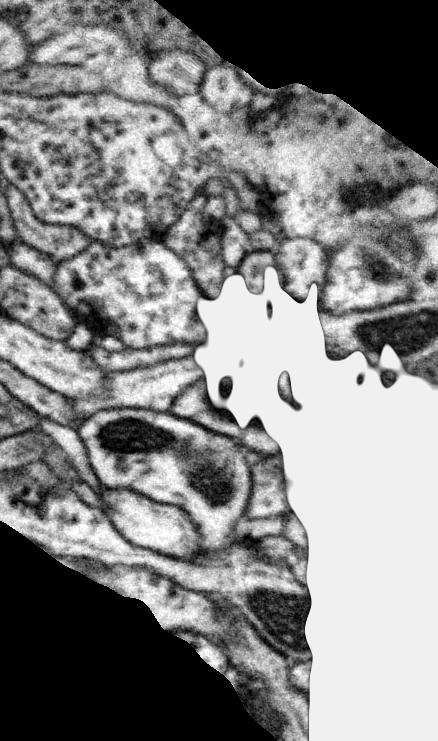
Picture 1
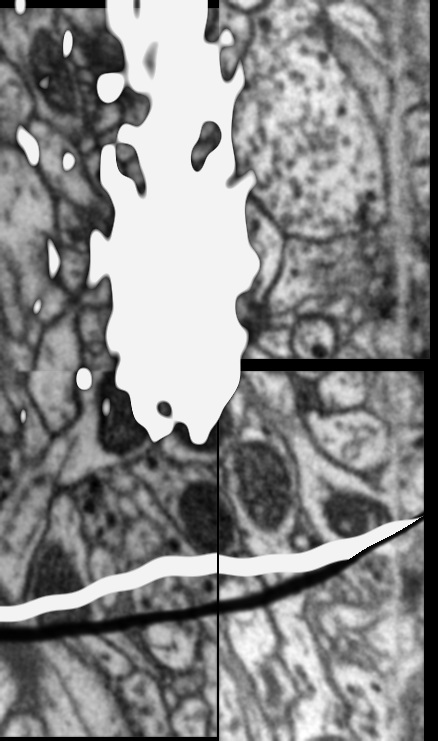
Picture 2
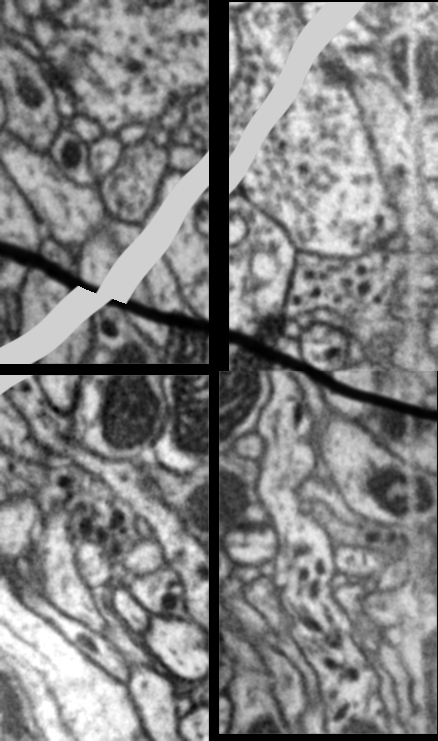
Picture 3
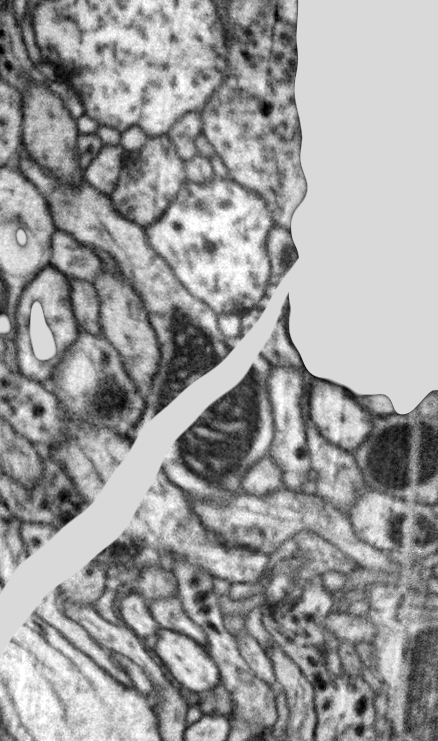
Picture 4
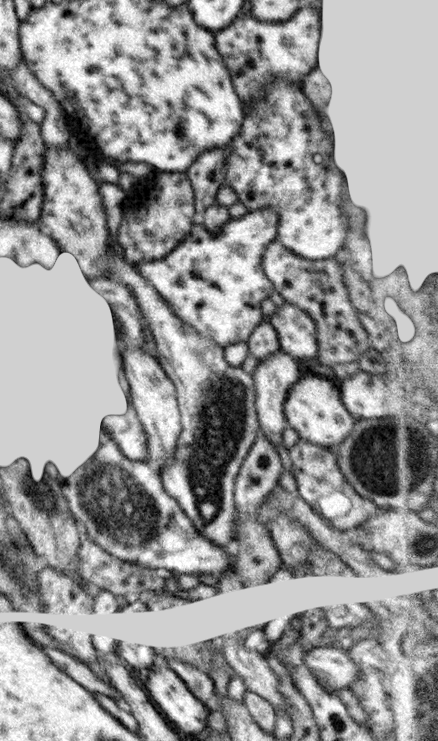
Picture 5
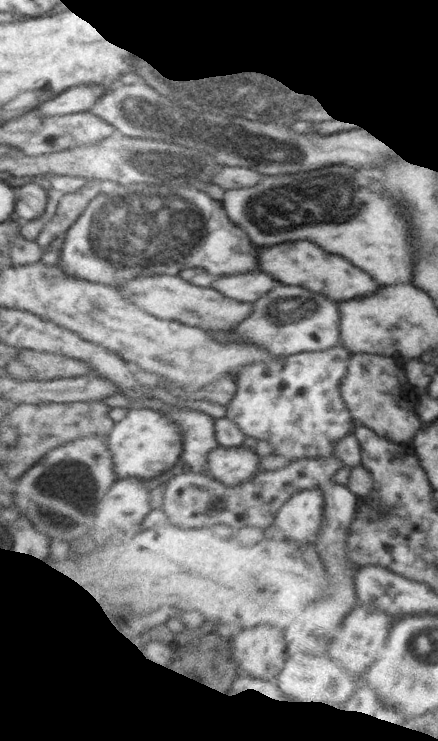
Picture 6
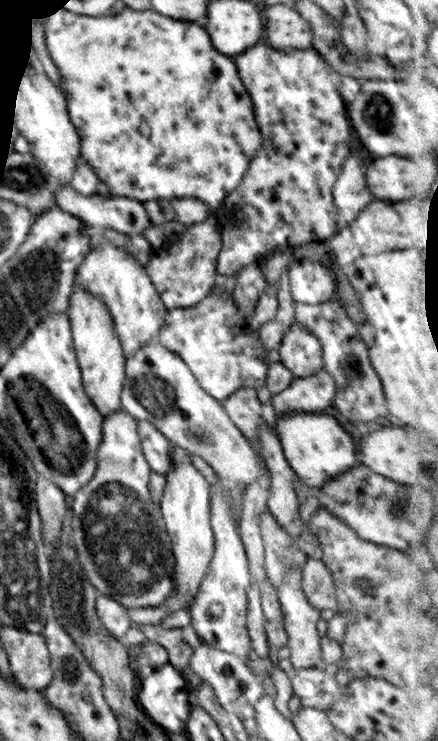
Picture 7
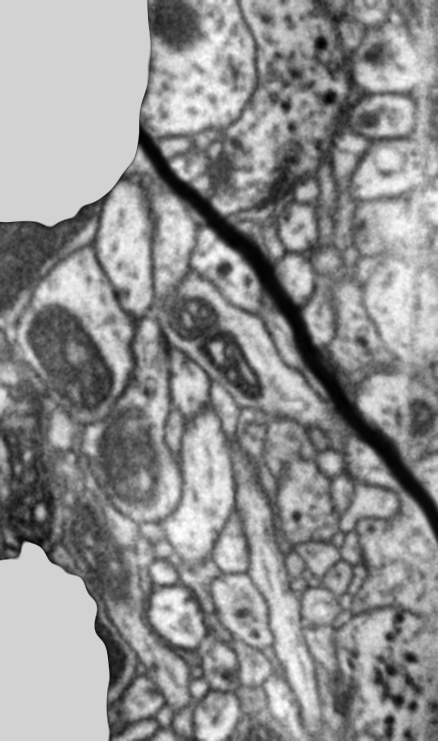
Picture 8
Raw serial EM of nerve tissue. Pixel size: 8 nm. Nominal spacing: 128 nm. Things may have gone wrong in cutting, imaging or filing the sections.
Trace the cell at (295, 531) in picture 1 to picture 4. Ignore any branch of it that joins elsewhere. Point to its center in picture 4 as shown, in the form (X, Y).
(155, 582)

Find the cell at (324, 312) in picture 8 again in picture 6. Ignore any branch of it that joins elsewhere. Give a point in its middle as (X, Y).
(197, 440)

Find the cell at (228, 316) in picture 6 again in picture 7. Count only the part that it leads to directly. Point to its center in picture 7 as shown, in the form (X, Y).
(186, 505)

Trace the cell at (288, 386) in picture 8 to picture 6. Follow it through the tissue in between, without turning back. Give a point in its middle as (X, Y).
(289, 319)

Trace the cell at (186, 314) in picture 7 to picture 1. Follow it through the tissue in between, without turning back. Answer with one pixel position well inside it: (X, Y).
(144, 294)

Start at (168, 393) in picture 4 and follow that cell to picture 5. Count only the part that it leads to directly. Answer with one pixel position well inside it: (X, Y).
(220, 425)

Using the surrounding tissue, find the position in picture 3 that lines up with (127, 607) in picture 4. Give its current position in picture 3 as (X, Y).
(121, 599)

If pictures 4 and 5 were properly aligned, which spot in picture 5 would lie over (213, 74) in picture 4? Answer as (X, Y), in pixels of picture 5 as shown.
(222, 114)

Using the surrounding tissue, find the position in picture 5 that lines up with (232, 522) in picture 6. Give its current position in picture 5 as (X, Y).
(337, 293)

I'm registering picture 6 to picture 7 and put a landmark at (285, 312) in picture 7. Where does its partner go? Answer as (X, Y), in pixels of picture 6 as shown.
(291, 468)

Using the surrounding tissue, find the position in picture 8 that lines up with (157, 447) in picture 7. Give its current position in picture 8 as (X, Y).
(177, 364)

